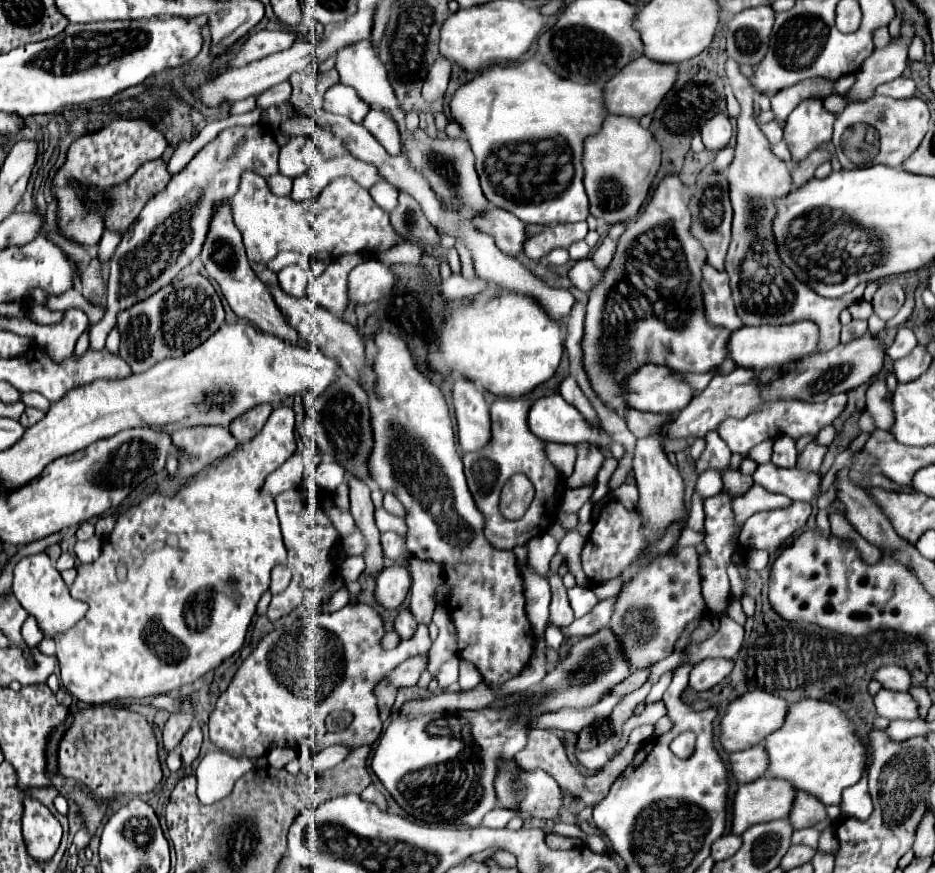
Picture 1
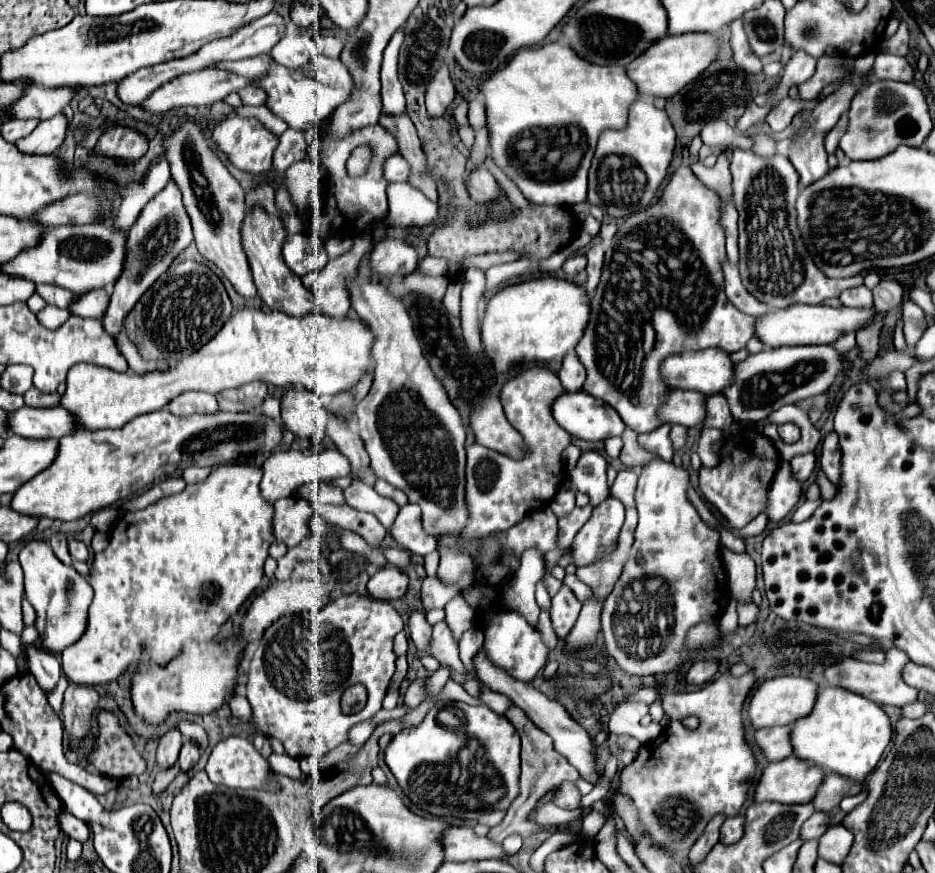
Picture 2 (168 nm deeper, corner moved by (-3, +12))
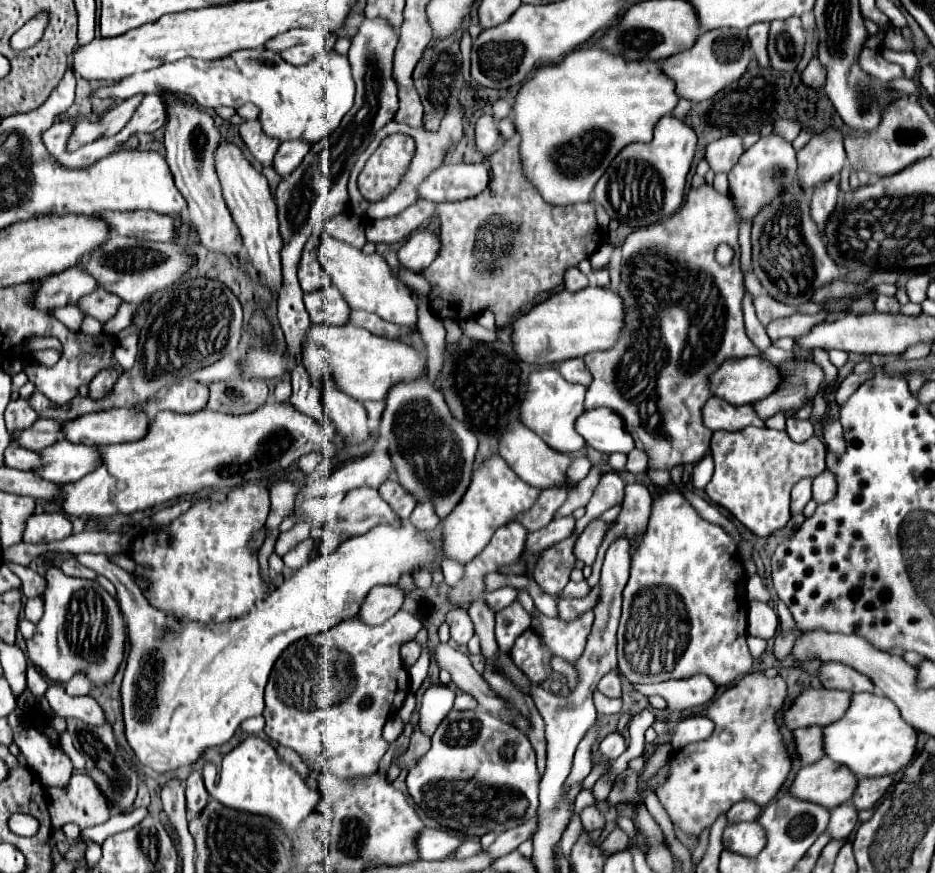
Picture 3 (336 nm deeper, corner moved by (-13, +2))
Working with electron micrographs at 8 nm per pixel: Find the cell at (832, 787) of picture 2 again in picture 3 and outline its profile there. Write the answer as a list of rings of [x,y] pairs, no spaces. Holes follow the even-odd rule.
[[[883,775],[883,777],[869,777],[861,779],[851,803],[857,809],[873,809],[877,801],[887,793],[887,789],[893,785],[895,775]]]

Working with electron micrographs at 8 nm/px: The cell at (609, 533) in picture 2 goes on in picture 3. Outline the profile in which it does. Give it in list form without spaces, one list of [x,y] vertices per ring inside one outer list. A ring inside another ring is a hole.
[[[591,521],[585,531],[577,537],[577,543],[575,543],[575,557],[581,559],[585,565],[593,565],[595,561],[595,555],[597,555],[597,549],[603,541],[603,533],[609,529],[609,523],[603,523],[603,521]]]

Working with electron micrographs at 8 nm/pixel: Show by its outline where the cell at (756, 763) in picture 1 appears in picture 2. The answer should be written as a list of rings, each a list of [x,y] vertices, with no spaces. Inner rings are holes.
[[[767,727],[755,733],[755,745],[763,751],[767,761],[781,761],[789,757],[789,727]]]

